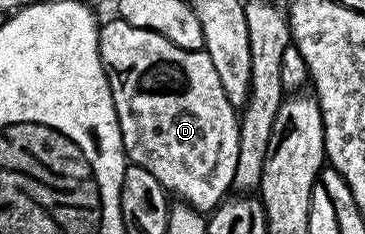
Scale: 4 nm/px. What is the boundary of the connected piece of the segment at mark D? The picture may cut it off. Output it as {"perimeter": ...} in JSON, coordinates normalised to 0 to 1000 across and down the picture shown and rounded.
{"perimeter":[[[334,81],[315,90],[285,85],[271,115],[271,231],[282,299],[299,355],[299,389],[310,406],[310,457],[321,474],[321,526],[332,543],[332,594],[337,598],[337,645],[348,658],[348,684],[375,714],[397,714],[427,756],[430,782],[455,808],[460,829],[479,825],[504,876],[526,876],[534,897],[559,919],[575,915],[611,872],[616,846],[636,821],[644,786],[644,735],[649,731],[649,662],[655,658],[655,504],[647,453],[627,440],[616,406],[616,372],[605,372],[605,338],[595,321],[595,286],[584,286],[584,252],[556,209],[499,209],[485,201],[463,167],[430,150],[405,124],[364,115],[364,98],[342,98]]]}

